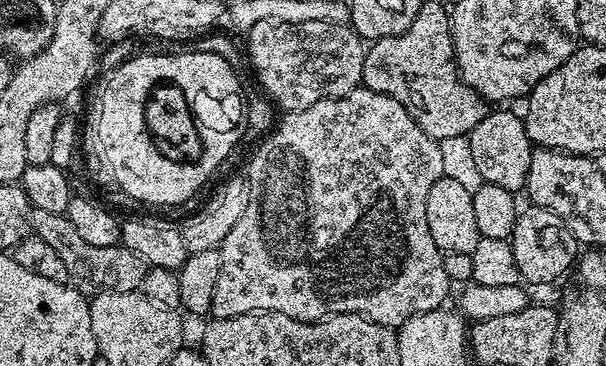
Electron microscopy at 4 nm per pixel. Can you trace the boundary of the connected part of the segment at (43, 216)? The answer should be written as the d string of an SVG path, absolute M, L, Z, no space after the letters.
M39 208L30 209L30 227L33 235L44 238L44 242L48 242L48 246L52 246L52 251L64 262L64 267L68 269L68 281L77 292L93 298L101 292L132 292L141 289L148 266L136 258L132 250L122 247L121 243L116 246L92 246L80 238L68 217Z

